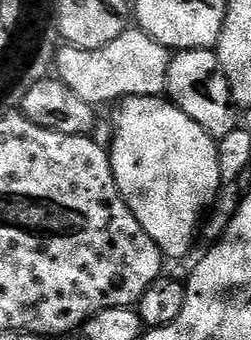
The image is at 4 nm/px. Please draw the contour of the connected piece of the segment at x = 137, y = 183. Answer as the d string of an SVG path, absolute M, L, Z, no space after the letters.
M156 95L151 97L135 97L132 101L126 102L124 107L125 111L119 112L117 119L115 118L115 141L110 143L107 148L111 165L117 172L119 189L123 192L127 205L133 208L135 221L139 221L150 237L157 241L162 256L185 255L189 251L189 246L197 239L197 222L205 215L205 199L211 198L213 191L222 190L223 187L221 174L219 173L219 153L215 149L215 140L210 135L206 135L202 127L197 127L195 121L191 121L187 117L187 113L180 111L172 101L159 101Z

